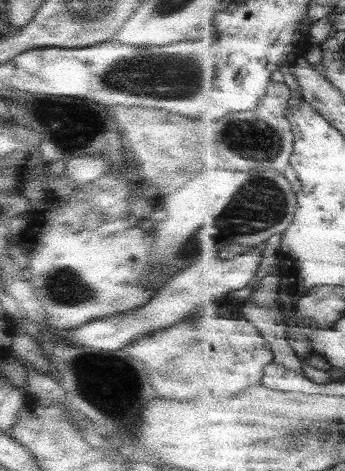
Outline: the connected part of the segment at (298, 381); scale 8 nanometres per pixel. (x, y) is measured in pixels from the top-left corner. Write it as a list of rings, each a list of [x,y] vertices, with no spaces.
[[[278,363],[268,365],[268,369],[264,371],[264,381],[262,385],[268,385],[270,389],[280,391],[296,391],[296,393],[310,393],[310,395],[318,395],[322,393],[322,385],[310,381],[308,377],[304,377],[303,373],[286,369]]]

